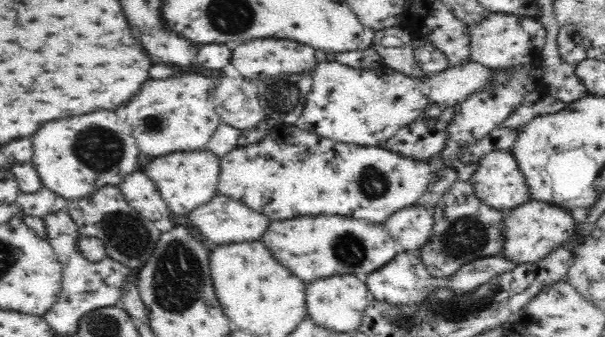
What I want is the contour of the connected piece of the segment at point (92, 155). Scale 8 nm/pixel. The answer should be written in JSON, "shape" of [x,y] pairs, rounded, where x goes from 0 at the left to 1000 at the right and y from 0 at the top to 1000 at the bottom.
{"shape":[[[179,326],[76,362],[63,380],[53,421],[56,469],[51,481],[73,558],[111,596],[150,585],[175,549],[197,549],[207,522],[235,499],[231,442],[215,371]]]}

